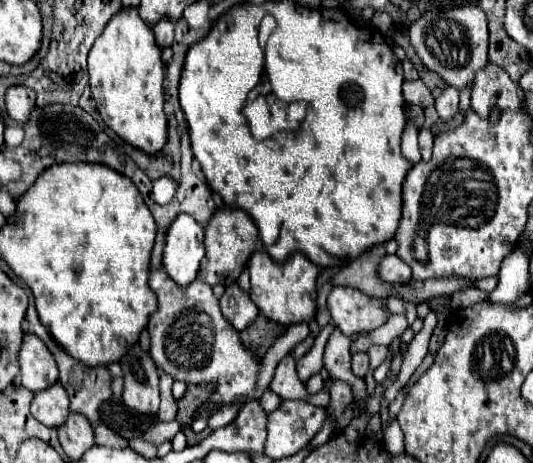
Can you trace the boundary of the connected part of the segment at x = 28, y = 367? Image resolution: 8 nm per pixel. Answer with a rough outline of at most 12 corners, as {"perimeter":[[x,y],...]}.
{"perimeter":[[27,333],[21,385],[37,393],[57,383],[47,345]]}

